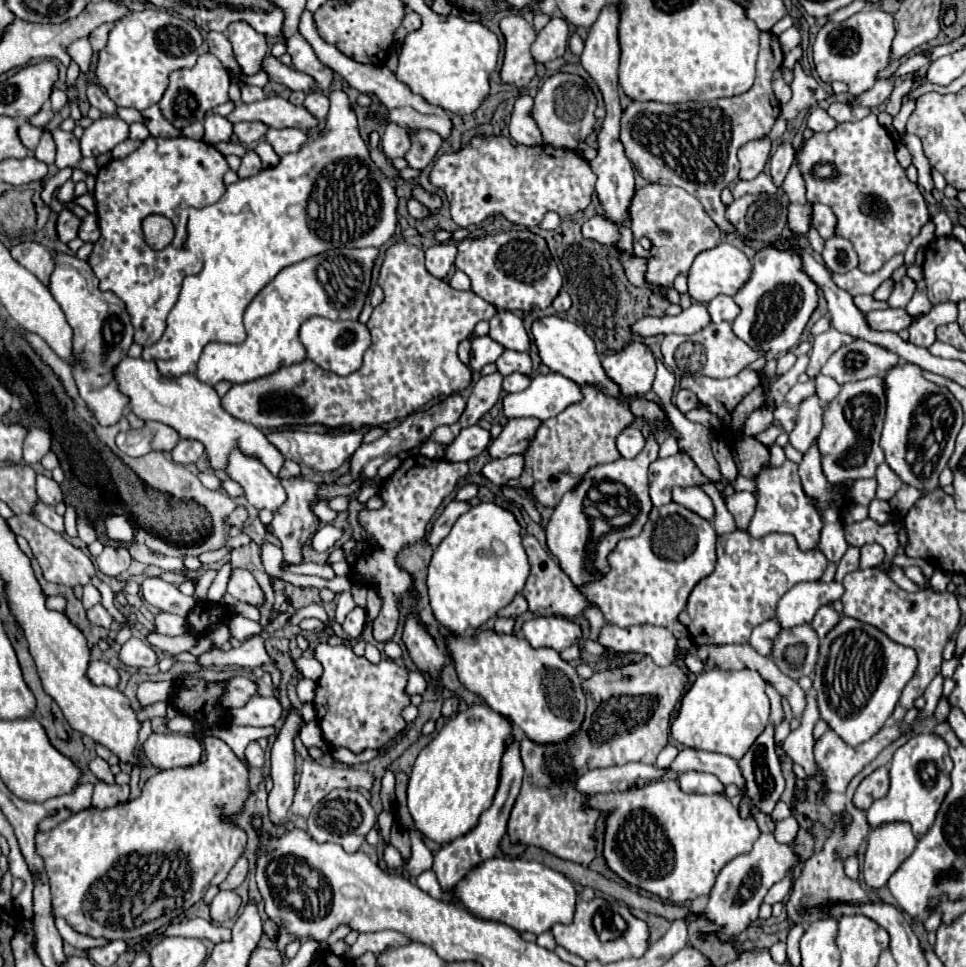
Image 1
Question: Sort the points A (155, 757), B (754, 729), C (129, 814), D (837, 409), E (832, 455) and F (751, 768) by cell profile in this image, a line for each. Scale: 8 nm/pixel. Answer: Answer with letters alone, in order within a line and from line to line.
A
B
C
D E
F

